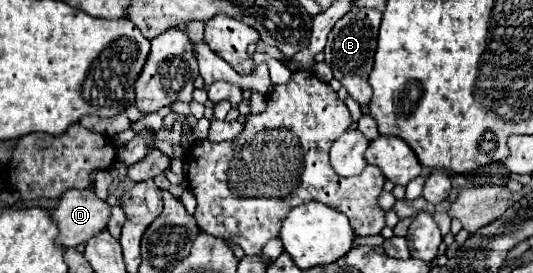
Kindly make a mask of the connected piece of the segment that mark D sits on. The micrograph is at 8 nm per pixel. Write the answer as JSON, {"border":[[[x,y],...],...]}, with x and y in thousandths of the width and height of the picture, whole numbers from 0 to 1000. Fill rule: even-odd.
{"border":[[[131,692],[116,714],[109,766],[98,773],[113,832],[109,883],[120,905],[161,890],[176,853],[203,832],[210,758],[188,729],[176,692]]]}

